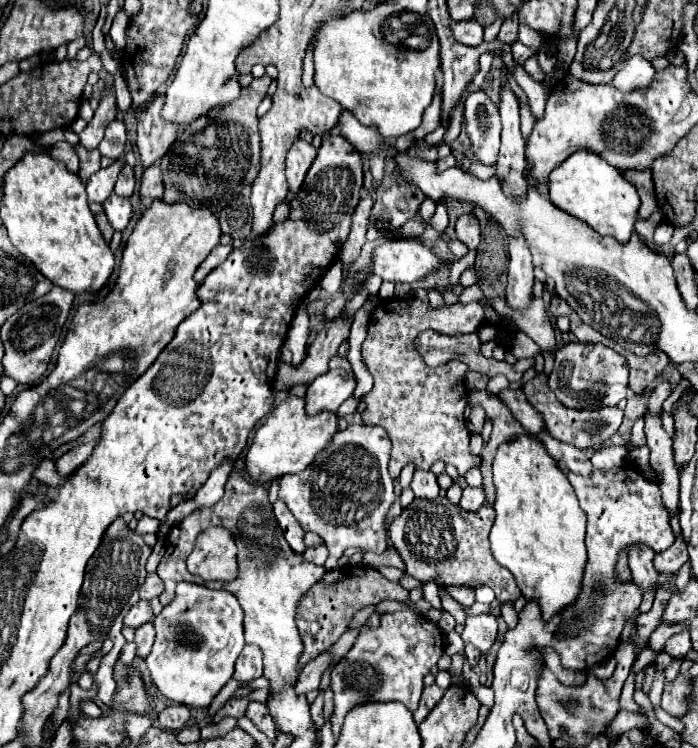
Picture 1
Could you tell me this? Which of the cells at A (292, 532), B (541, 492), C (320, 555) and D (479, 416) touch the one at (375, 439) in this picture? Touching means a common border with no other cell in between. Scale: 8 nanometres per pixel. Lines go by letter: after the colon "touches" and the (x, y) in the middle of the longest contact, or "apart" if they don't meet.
A: touches (292, 514)
B: apart
C: touches (328, 552)
D: apart

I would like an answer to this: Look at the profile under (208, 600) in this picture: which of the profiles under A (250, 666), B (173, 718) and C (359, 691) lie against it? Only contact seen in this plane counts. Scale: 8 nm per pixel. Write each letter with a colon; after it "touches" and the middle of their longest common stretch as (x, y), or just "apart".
A: touches (235, 661)
B: touches (179, 704)
C: apart

